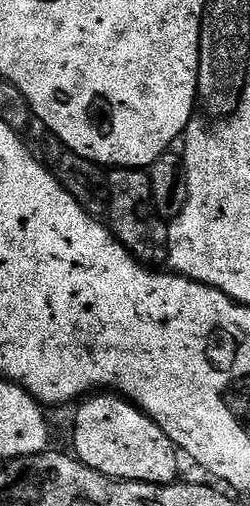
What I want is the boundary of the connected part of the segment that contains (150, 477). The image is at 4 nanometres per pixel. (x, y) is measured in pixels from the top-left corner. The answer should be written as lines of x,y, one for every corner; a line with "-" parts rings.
95,393
79,405
75,411
75,424
71,427
75,459
105,477
142,483
153,483
160,478
159,470
163,467
163,451
159,448
161,432
134,403
128,403
115,393

